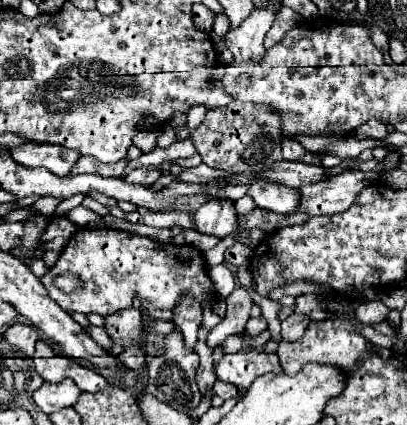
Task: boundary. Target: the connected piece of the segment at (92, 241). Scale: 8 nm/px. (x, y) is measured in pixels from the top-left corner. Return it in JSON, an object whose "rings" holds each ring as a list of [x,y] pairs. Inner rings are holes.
{"rings":[[[79,229],[63,249],[59,261],[43,275],[43,285],[65,311],[77,313],[99,313],[109,315],[131,307],[133,295],[149,299],[159,309],[175,309],[179,295],[191,293],[199,301],[211,289],[211,279],[205,269],[201,251],[191,245],[161,245],[149,237],[127,235],[117,229]],[[63,273],[73,273],[81,279],[79,291],[63,293],[55,285],[55,277]]]}

